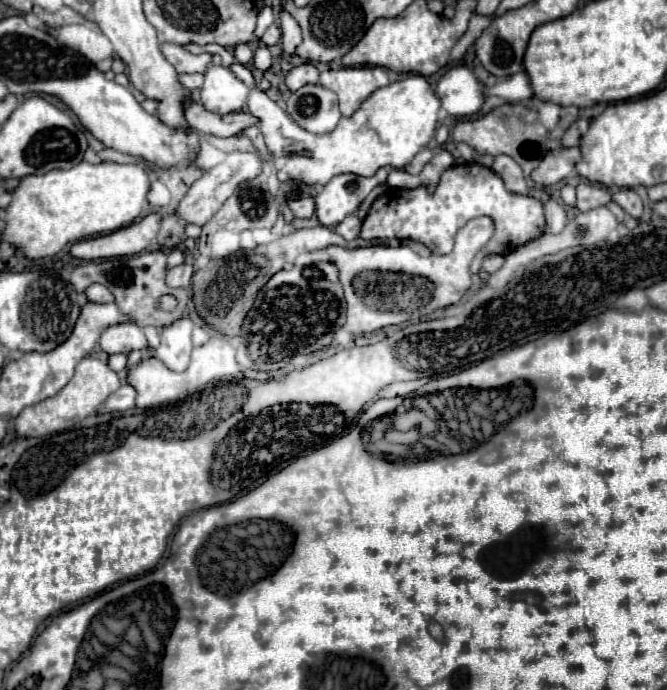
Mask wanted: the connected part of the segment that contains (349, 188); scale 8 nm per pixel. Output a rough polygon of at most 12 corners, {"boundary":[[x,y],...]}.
{"boundary":[[388,171],[338,175],[316,195],[316,215],[336,227]]}

